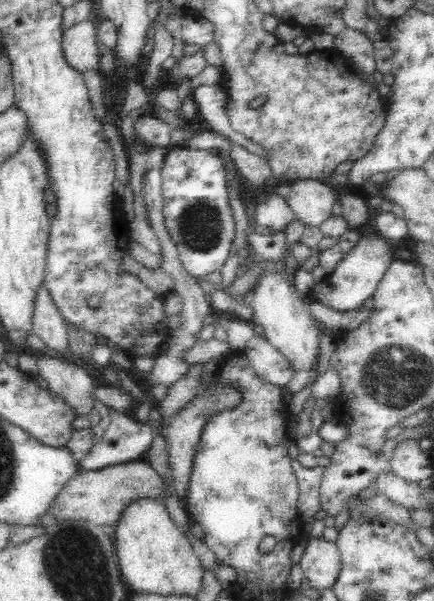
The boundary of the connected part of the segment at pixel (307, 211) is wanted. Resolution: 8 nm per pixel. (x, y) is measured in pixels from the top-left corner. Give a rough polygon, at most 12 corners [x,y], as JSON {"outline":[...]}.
{"outline":[[294,180],[285,198],[298,220],[316,227],[332,216],[336,190]]}

